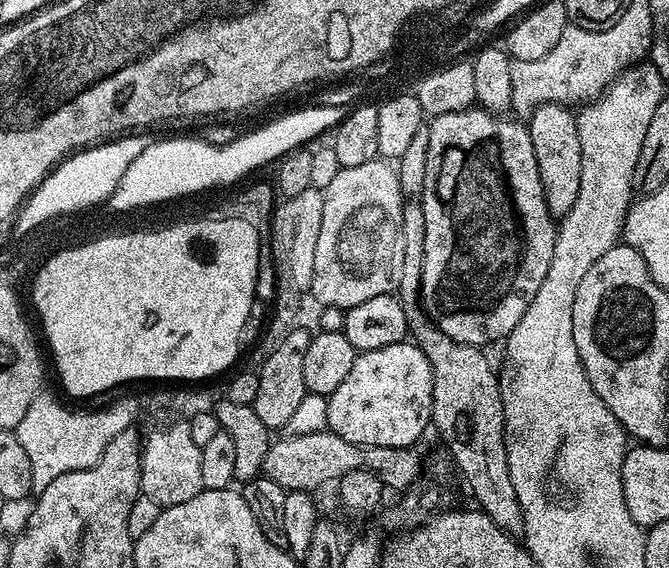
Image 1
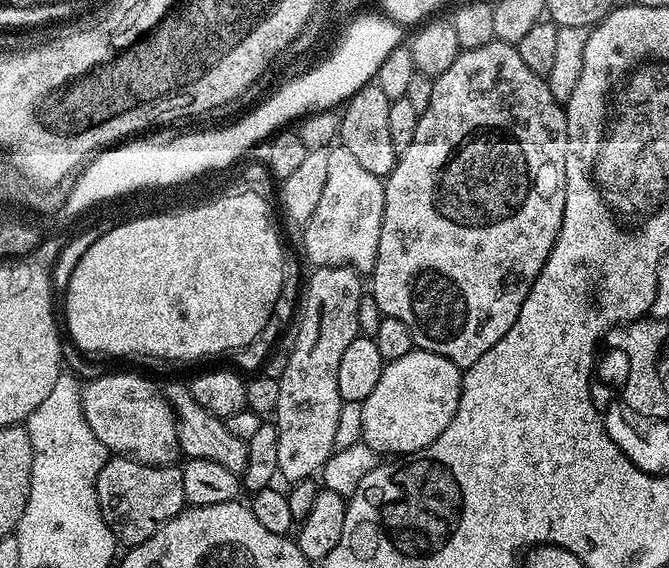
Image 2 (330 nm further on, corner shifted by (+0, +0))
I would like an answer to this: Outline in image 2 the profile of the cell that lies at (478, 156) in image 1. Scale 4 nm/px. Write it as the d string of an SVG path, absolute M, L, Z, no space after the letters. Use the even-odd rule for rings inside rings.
M494 39L486 46L478 46L477 48L463 49L458 58L454 58L454 62L450 65L450 70L446 70L440 76L435 77L432 81L432 93L430 94L430 106L426 106L426 110L421 112L418 118L418 130L414 130L414 138L410 142L410 146L406 146L399 153L394 170L384 180L384 209L382 210L382 230L378 234L378 258L374 262L370 279L372 279L372 288L370 284L370 300L376 303L377 313L380 316L389 316L390 318L398 318L410 330L413 345L419 351L433 352L442 358L446 358L450 362L454 362L462 370L469 368L474 362L478 362L478 358L482 358L482 354L486 354L486 350L490 350L490 346L494 346L494 342L498 342L502 338L502 334L506 334L506 330L510 330L510 326L514 326L514 322L518 318L518 314L522 310L522 302L526 302L526 294L530 294L530 286L534 286L534 282L538 278L538 274L542 270L542 266L546 262L546 258L550 258L550 250L554 246L554 242L560 233L562 226L562 214L566 206L566 150L568 149L568 117L566 108L554 98L550 92L550 86L547 79L538 74L534 74L534 70L530 70L530 66L526 66L526 62L522 62L522 54L518 54L515 44L507 44L501 40Z

